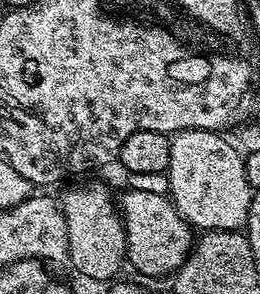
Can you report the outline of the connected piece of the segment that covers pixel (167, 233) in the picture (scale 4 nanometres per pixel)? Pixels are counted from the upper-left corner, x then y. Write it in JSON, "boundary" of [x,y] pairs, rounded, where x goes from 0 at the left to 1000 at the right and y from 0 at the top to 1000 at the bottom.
{"boundary":[[[488,646],[473,677],[454,677],[450,711],[488,806],[485,888],[508,891],[523,925],[565,946],[669,935],[735,864],[742,772],[704,741],[654,670],[627,653],[608,660],[596,646]]]}

